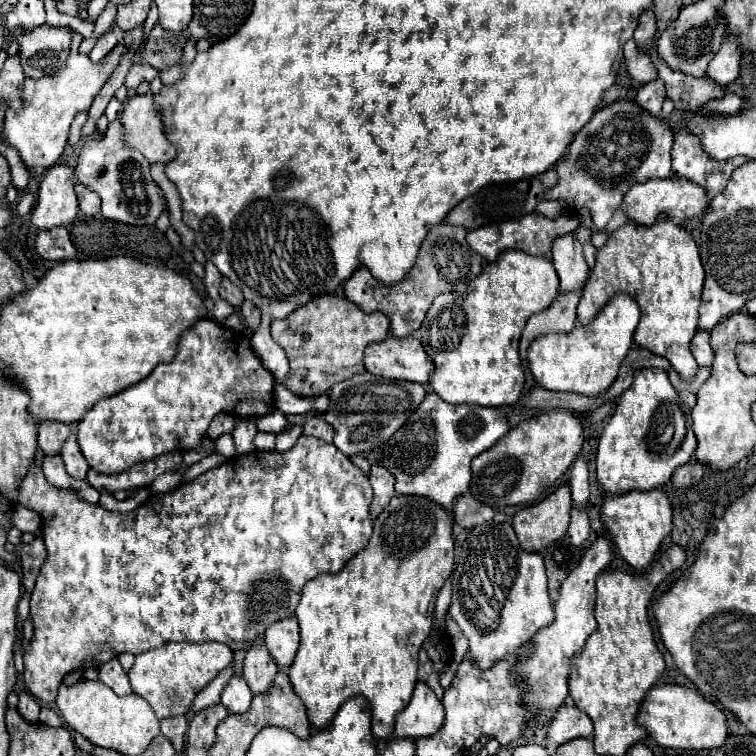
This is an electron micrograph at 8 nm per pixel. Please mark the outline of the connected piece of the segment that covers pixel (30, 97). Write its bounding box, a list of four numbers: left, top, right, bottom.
[3,30,125,176]

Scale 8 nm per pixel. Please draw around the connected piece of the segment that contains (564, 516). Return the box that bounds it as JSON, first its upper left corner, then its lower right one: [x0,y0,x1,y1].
[513,484,571,552]

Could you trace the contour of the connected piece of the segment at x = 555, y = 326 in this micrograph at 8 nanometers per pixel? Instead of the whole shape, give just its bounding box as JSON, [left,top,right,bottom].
[519,292,581,392]

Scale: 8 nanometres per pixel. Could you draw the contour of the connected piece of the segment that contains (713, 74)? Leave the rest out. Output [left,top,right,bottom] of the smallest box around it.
[705,36,741,88]

